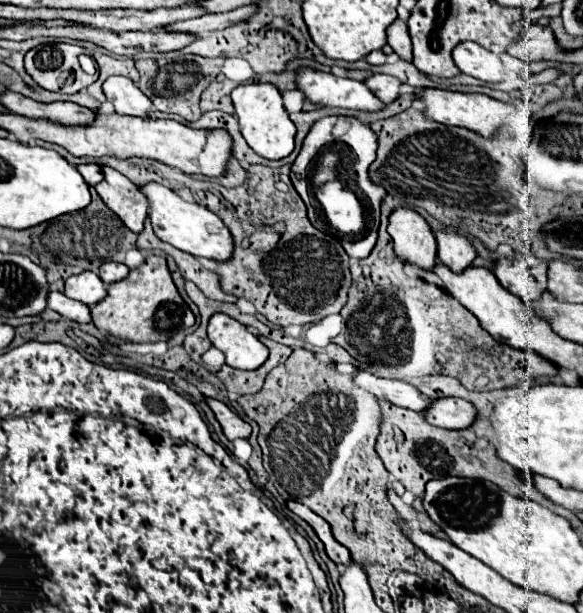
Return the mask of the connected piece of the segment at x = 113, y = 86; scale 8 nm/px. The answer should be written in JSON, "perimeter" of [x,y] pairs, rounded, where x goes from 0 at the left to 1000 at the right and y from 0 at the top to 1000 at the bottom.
{"perimeter":[[[189,126],[178,135],[178,155],[196,171],[202,188],[230,188],[254,194],[261,165],[240,148],[240,142],[216,126]]]}

